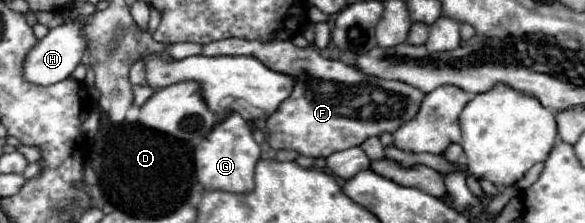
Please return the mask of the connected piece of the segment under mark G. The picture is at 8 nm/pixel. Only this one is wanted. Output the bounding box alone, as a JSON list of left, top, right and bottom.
[194,113,260,195]

